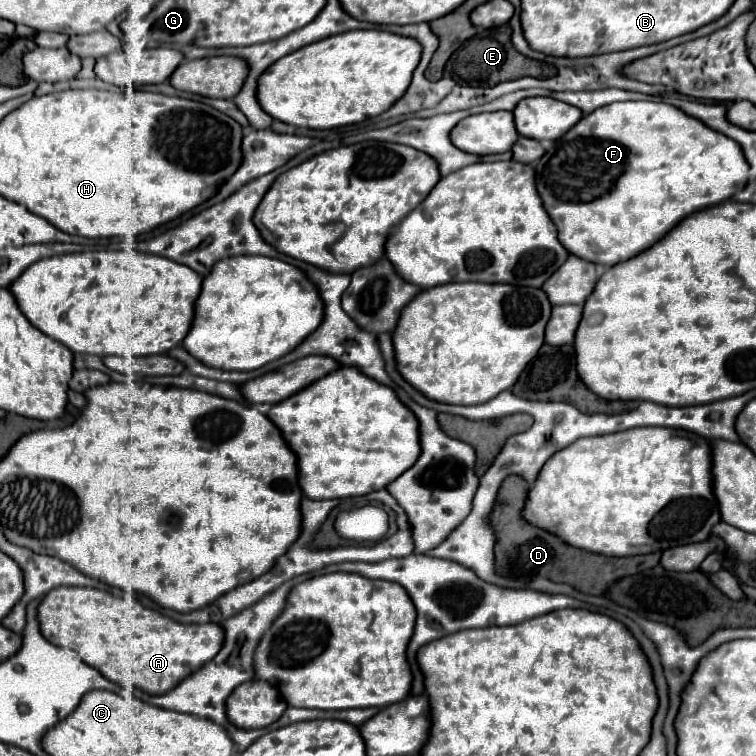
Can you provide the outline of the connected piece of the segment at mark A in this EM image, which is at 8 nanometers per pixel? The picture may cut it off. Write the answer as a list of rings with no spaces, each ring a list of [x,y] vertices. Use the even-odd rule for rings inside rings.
[[[61,586],[43,596],[37,608],[43,638],[71,648],[83,662],[119,686],[133,686],[149,694],[163,694],[181,678],[199,670],[223,646],[219,624],[179,624],[141,606],[129,592],[113,596],[95,588]]]

